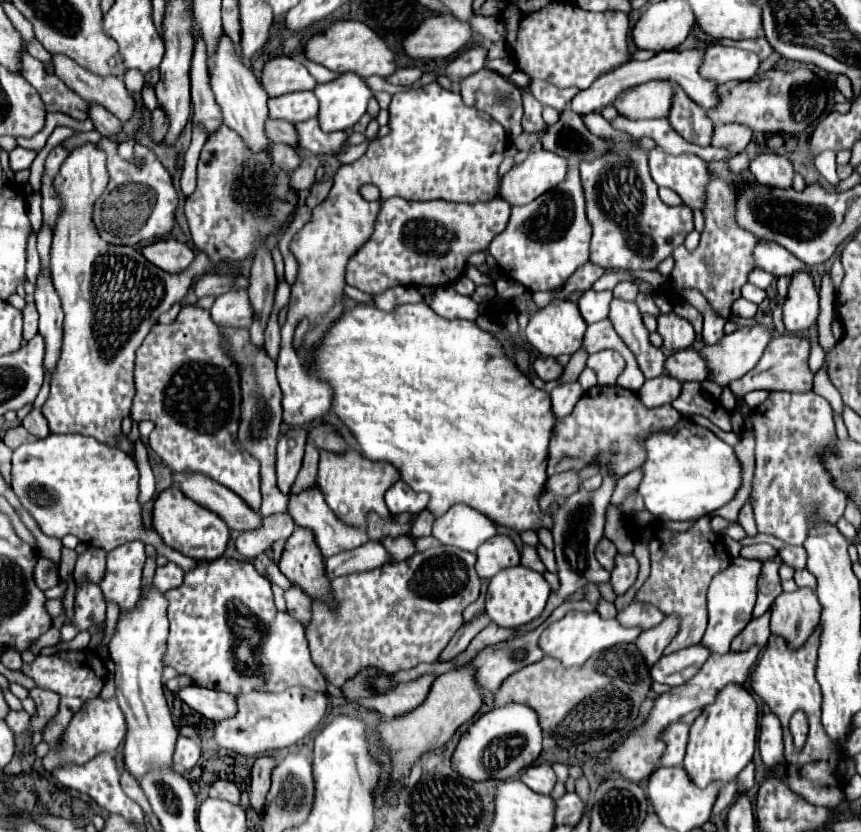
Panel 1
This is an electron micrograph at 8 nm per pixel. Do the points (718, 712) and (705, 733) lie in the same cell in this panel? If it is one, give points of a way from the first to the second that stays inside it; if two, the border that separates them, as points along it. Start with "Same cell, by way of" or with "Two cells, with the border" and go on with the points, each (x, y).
Same cell, by way of (712, 720)

